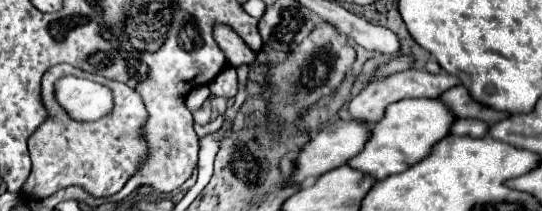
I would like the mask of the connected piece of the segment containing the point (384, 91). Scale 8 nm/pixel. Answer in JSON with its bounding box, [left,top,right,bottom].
[347,70,459,124]

